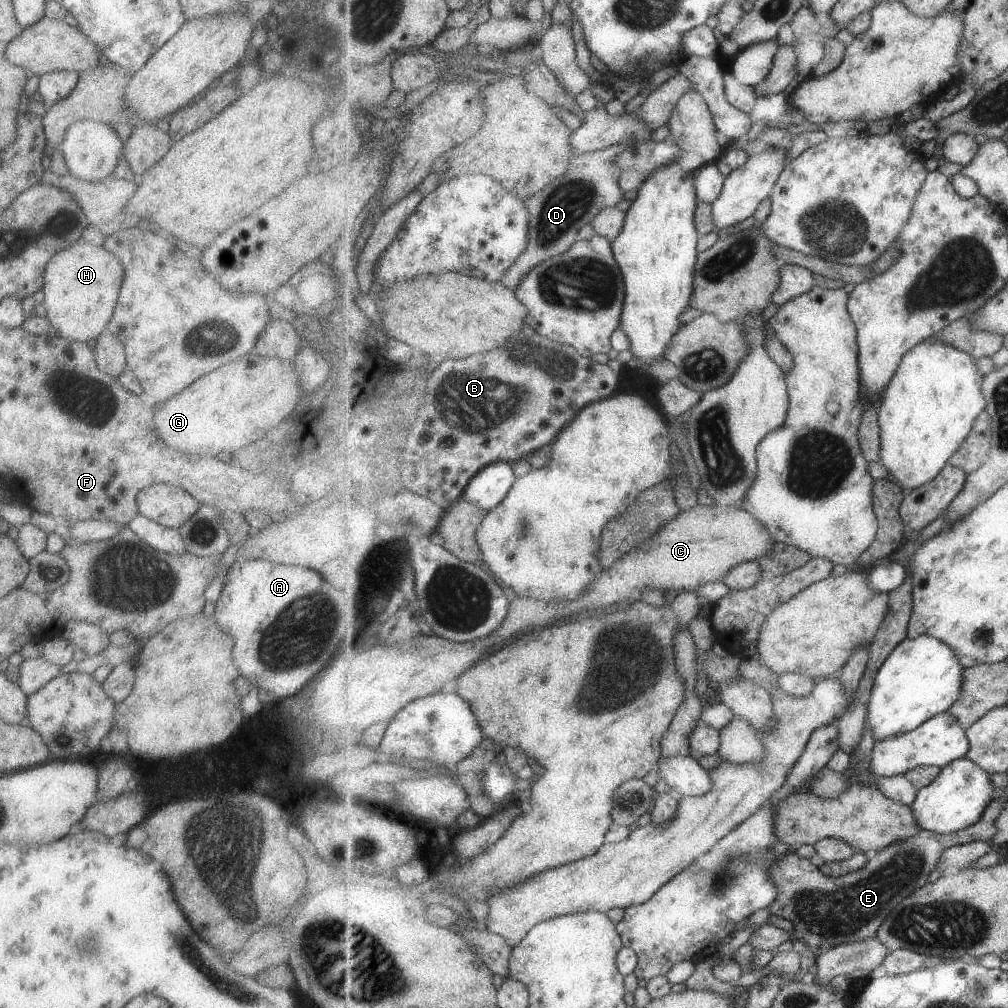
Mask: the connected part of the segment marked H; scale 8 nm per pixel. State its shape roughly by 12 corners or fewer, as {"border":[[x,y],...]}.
{"border":[[83,239],[42,279],[48,324],[95,339],[111,318],[121,264]]}

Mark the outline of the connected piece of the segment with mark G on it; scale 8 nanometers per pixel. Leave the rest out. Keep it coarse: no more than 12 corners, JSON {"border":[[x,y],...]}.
{"border":[[245,354],[152,403],[169,449],[235,452],[297,404],[292,364]]}

